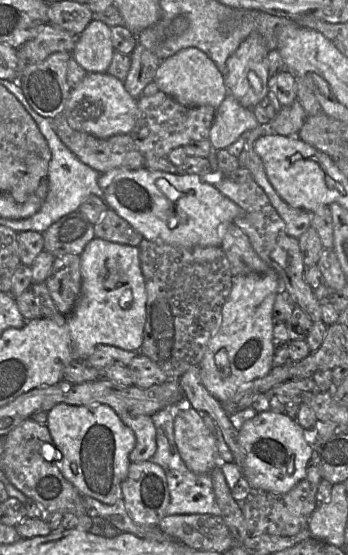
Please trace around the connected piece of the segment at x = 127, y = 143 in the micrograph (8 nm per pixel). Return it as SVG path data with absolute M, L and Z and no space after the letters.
M64 110L60 116L52 118L52 126L63 144L84 164L99 173L115 168L138 170L145 167L145 156L137 149L130 134L114 135L109 138L98 138L88 133L73 129L65 119Z

